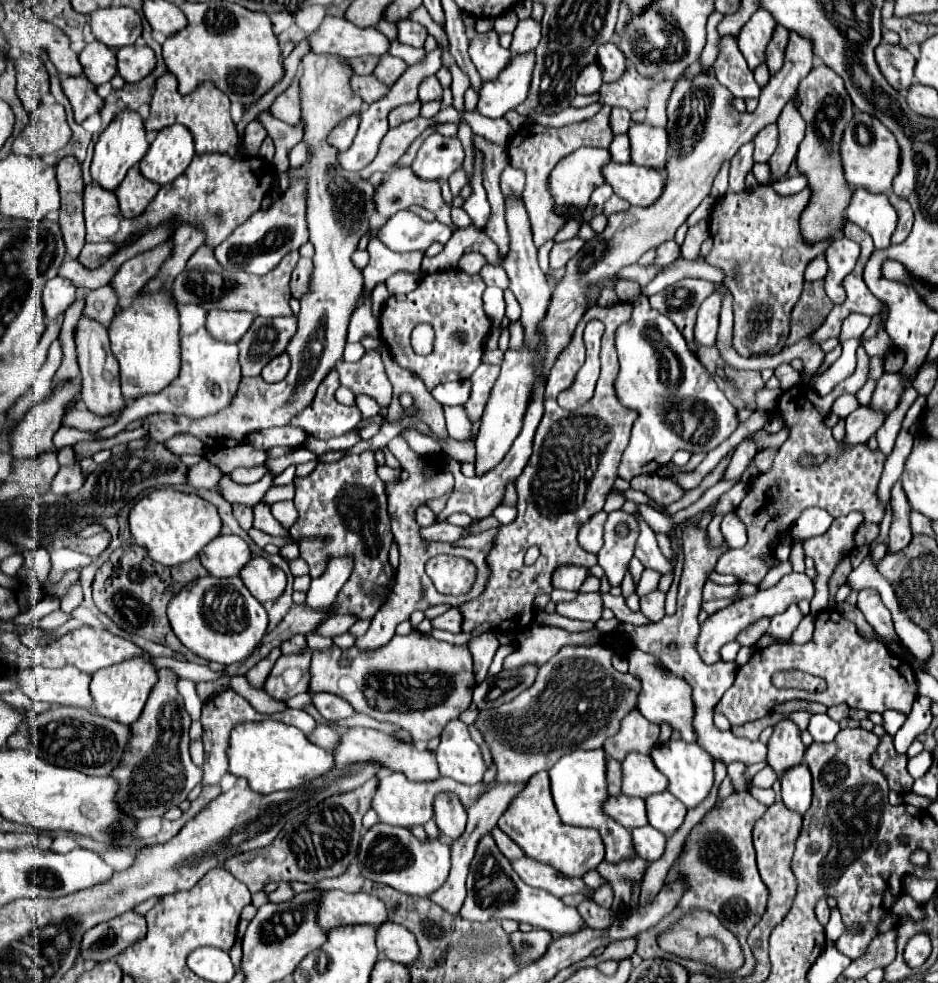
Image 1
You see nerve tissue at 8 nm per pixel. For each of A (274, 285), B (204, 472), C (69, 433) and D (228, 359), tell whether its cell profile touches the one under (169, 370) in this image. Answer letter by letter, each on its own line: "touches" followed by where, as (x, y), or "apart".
A: touches (171, 297)
B: apart
C: apart
D: touches (168, 383)

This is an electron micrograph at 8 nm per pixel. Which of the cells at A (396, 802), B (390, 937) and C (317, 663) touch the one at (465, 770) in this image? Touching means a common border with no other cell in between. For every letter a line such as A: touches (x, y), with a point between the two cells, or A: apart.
A: touches (460, 782)
B: apart
C: touches (446, 724)

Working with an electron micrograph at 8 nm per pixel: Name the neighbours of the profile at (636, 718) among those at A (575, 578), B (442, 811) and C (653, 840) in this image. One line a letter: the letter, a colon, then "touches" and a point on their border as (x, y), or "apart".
A: apart
B: apart
C: apart

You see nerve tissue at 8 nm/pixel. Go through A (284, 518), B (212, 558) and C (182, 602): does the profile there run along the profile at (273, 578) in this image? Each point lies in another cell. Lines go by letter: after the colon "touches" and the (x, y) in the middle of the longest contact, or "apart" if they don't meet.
A: apart
B: touches (245, 564)
C: touches (250, 592)

